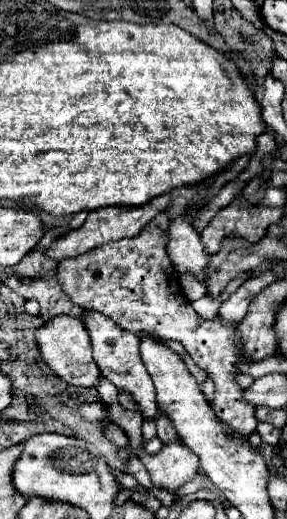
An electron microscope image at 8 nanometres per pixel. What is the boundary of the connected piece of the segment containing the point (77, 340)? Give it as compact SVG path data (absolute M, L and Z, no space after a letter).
M65 315L53 317L51 321L47 321L43 327L35 331L35 339L37 339L37 345L41 347L45 363L63 381L67 381L69 385L77 385L77 387L97 387L99 385L101 371L91 357L91 339L81 319L65 317Z

